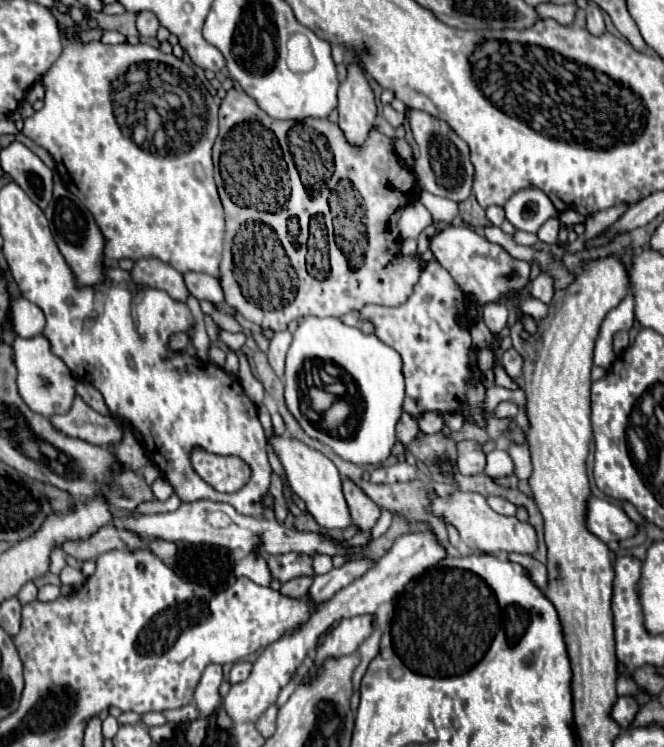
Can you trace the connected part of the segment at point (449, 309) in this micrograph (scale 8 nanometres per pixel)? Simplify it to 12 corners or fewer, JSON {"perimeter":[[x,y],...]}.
{"perimeter":[[441,265],[403,305],[359,313],[401,355],[403,409],[461,409],[475,363]]}

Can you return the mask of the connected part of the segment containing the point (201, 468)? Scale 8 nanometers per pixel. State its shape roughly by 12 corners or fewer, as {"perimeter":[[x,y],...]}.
{"perimeter":[[201,447],[189,461],[205,483],[223,493],[239,491],[251,469],[239,457]]}

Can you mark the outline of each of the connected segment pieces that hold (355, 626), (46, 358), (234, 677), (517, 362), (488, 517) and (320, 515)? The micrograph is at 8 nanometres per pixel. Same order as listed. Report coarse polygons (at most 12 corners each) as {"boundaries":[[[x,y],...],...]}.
{"boundaries":[[[375,615],[341,619],[317,647],[315,665],[343,657],[373,633]],[[45,335],[13,341],[17,389],[33,413],[67,413],[75,377]],[[249,661],[235,663],[229,683],[241,683],[251,673]],[[513,347],[501,357],[509,377],[521,377],[523,359]],[[455,491],[431,509],[479,553],[537,551],[529,521],[495,513],[483,495]],[[271,433],[291,489],[325,529],[351,525],[333,461]]]}

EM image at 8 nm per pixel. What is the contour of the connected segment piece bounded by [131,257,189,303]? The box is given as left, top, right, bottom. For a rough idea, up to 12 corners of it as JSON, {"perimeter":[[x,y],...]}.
{"perimeter":[[153,257],[135,261],[131,279],[185,303],[183,275]]}

